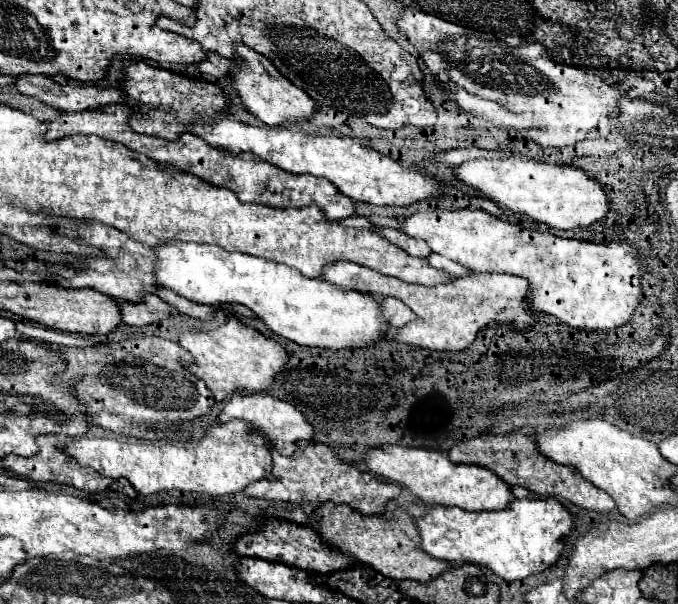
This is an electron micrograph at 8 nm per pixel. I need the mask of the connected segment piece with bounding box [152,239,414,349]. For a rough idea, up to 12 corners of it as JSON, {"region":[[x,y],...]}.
{"region":[[168,239],[154,279],[240,303],[308,347],[364,347],[412,321],[398,299]]}

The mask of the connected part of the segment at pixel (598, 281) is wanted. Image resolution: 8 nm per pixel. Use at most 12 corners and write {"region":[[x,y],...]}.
{"region":[[424,209],[400,231],[472,271],[530,283],[530,307],[616,329],[640,303],[636,251]]}

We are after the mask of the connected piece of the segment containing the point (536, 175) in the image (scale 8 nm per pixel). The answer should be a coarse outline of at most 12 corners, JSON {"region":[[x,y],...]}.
{"region":[[470,159],[452,175],[490,201],[556,229],[608,211],[582,169]]}

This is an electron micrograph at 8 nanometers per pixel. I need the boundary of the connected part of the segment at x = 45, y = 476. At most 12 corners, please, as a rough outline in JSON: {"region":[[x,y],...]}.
{"region":[[38,435],[40,453],[6,455],[18,477],[102,493],[112,481],[56,449],[64,437]]}

